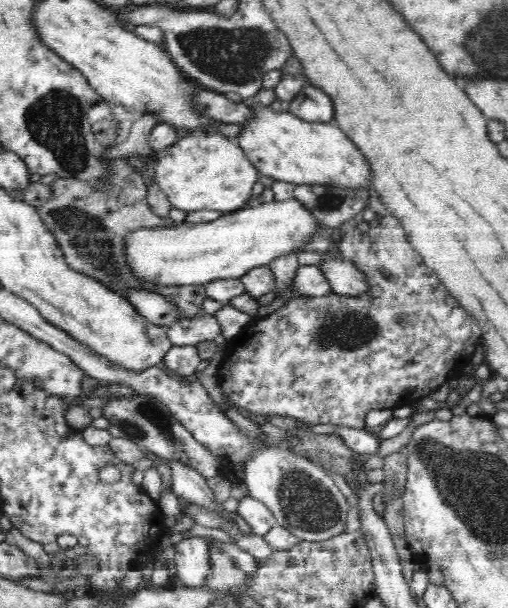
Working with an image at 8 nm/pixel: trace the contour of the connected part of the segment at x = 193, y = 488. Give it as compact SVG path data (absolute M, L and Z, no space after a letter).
M173 460L167 464L172 472L172 491L179 498L185 498L191 503L219 512L219 514L225 511L222 504L214 500L214 493L206 483L208 480L199 474L199 471L193 470L191 467L184 467Z

